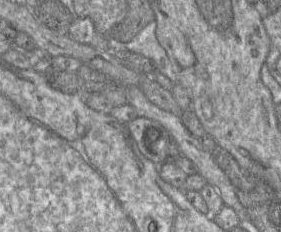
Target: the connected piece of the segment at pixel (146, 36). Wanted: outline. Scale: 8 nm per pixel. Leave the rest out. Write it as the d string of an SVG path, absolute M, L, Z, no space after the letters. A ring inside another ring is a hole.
M155 20L147 24L130 42L119 42L108 38L108 43L111 52L129 50L151 59L156 66L156 71L165 75L173 83L177 82L177 76L173 72L167 53L156 38Z

